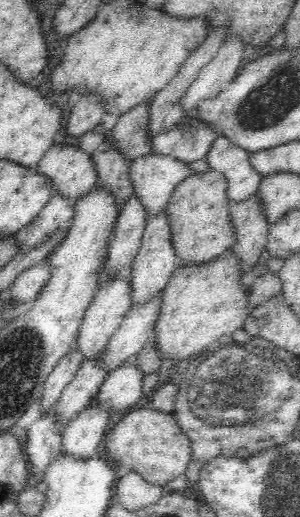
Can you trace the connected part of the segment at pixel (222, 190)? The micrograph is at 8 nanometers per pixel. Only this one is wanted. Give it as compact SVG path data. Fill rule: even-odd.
M213 169L191 173L171 194L165 211L170 217L171 241L179 260L178 265L194 265L213 260L225 253L235 242L235 229L229 217L227 177Z

